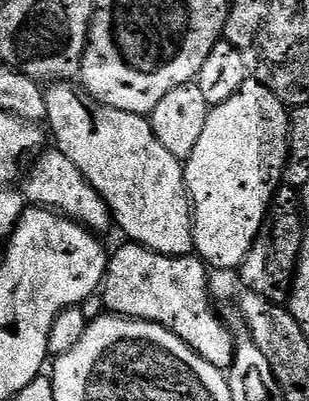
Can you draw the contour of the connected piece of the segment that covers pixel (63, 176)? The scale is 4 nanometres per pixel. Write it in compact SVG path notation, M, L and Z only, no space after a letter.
M48 149L35 159L37 162L32 166L32 178L23 179L25 182L24 186L22 185L22 193L25 203L36 208L55 210L57 214L79 222L93 234L104 236L104 233L110 228L113 229L114 226L110 208L104 203L102 196L98 196L98 192L89 184L86 176L82 176L78 168L74 168L71 160L66 160L66 156L60 150Z

